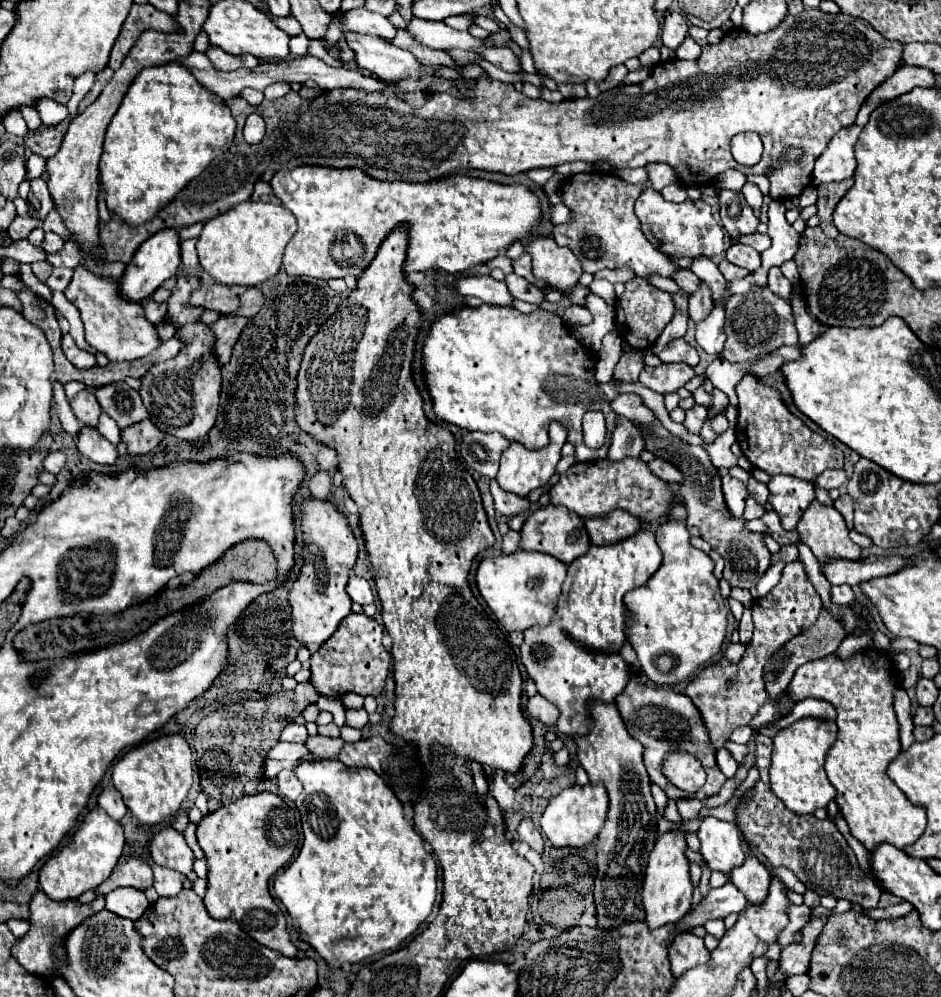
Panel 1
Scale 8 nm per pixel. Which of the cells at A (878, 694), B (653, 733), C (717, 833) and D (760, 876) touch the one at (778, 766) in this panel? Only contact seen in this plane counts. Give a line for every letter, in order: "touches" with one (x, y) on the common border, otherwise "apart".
A: touches (825, 759)
B: apart
C: apart
D: apart

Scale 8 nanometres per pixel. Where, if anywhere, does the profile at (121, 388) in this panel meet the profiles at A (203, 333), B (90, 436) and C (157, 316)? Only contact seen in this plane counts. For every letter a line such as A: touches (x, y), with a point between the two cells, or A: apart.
A: touches (144, 404)
B: apart
C: apart

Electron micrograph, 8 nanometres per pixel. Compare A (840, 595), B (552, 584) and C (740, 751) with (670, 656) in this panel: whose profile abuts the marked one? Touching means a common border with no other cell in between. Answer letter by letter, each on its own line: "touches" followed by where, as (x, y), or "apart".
A: apart
B: apart
C: apart

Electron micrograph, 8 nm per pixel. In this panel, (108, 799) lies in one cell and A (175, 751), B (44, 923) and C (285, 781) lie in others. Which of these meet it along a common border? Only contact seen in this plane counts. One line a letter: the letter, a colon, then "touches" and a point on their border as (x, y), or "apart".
A: touches (121, 797)
B: apart
C: apart

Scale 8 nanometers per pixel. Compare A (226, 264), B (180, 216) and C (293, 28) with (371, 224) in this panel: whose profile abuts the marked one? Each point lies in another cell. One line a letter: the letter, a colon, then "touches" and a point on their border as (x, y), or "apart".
A: touches (294, 232)
B: touches (343, 168)
C: apart

